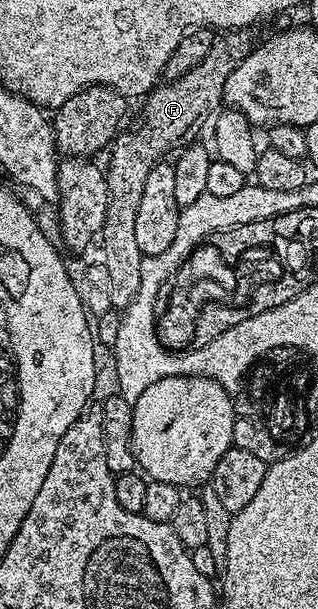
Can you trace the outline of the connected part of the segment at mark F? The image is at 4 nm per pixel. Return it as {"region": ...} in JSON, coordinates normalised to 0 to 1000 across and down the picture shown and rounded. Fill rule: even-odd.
{"region":[[[723,49],[701,66],[676,64],[660,85],[629,108],[591,115],[563,131],[494,140],[456,159],[447,199],[412,217],[374,215],[343,245],[346,276],[330,278],[340,305],[340,351],[314,383],[321,420],[314,432],[352,461],[352,507],[390,509],[428,489],[440,476],[440,443],[450,417],[428,397],[428,351],[440,345],[440,323],[453,320],[453,297],[465,279],[513,261],[519,250],[544,251],[563,240],[607,232],[635,209],[664,202],[667,192],[701,176],[704,141],[717,122],[774,94],[792,77],[789,54],[774,49]]]}

